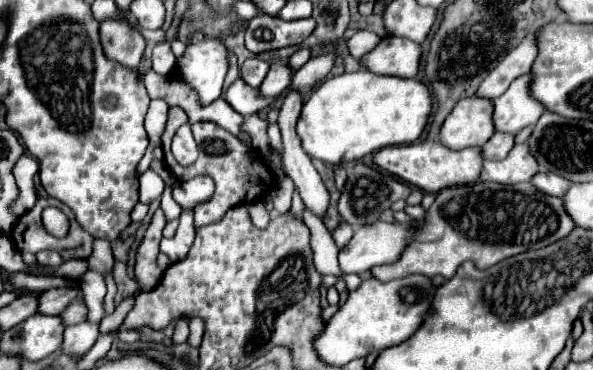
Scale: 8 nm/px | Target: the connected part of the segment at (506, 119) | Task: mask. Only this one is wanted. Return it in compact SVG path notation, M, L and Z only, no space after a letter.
M522 75L510 83L510 87L494 101L494 131L518 133L528 125L536 125L544 107L528 95L528 75Z

